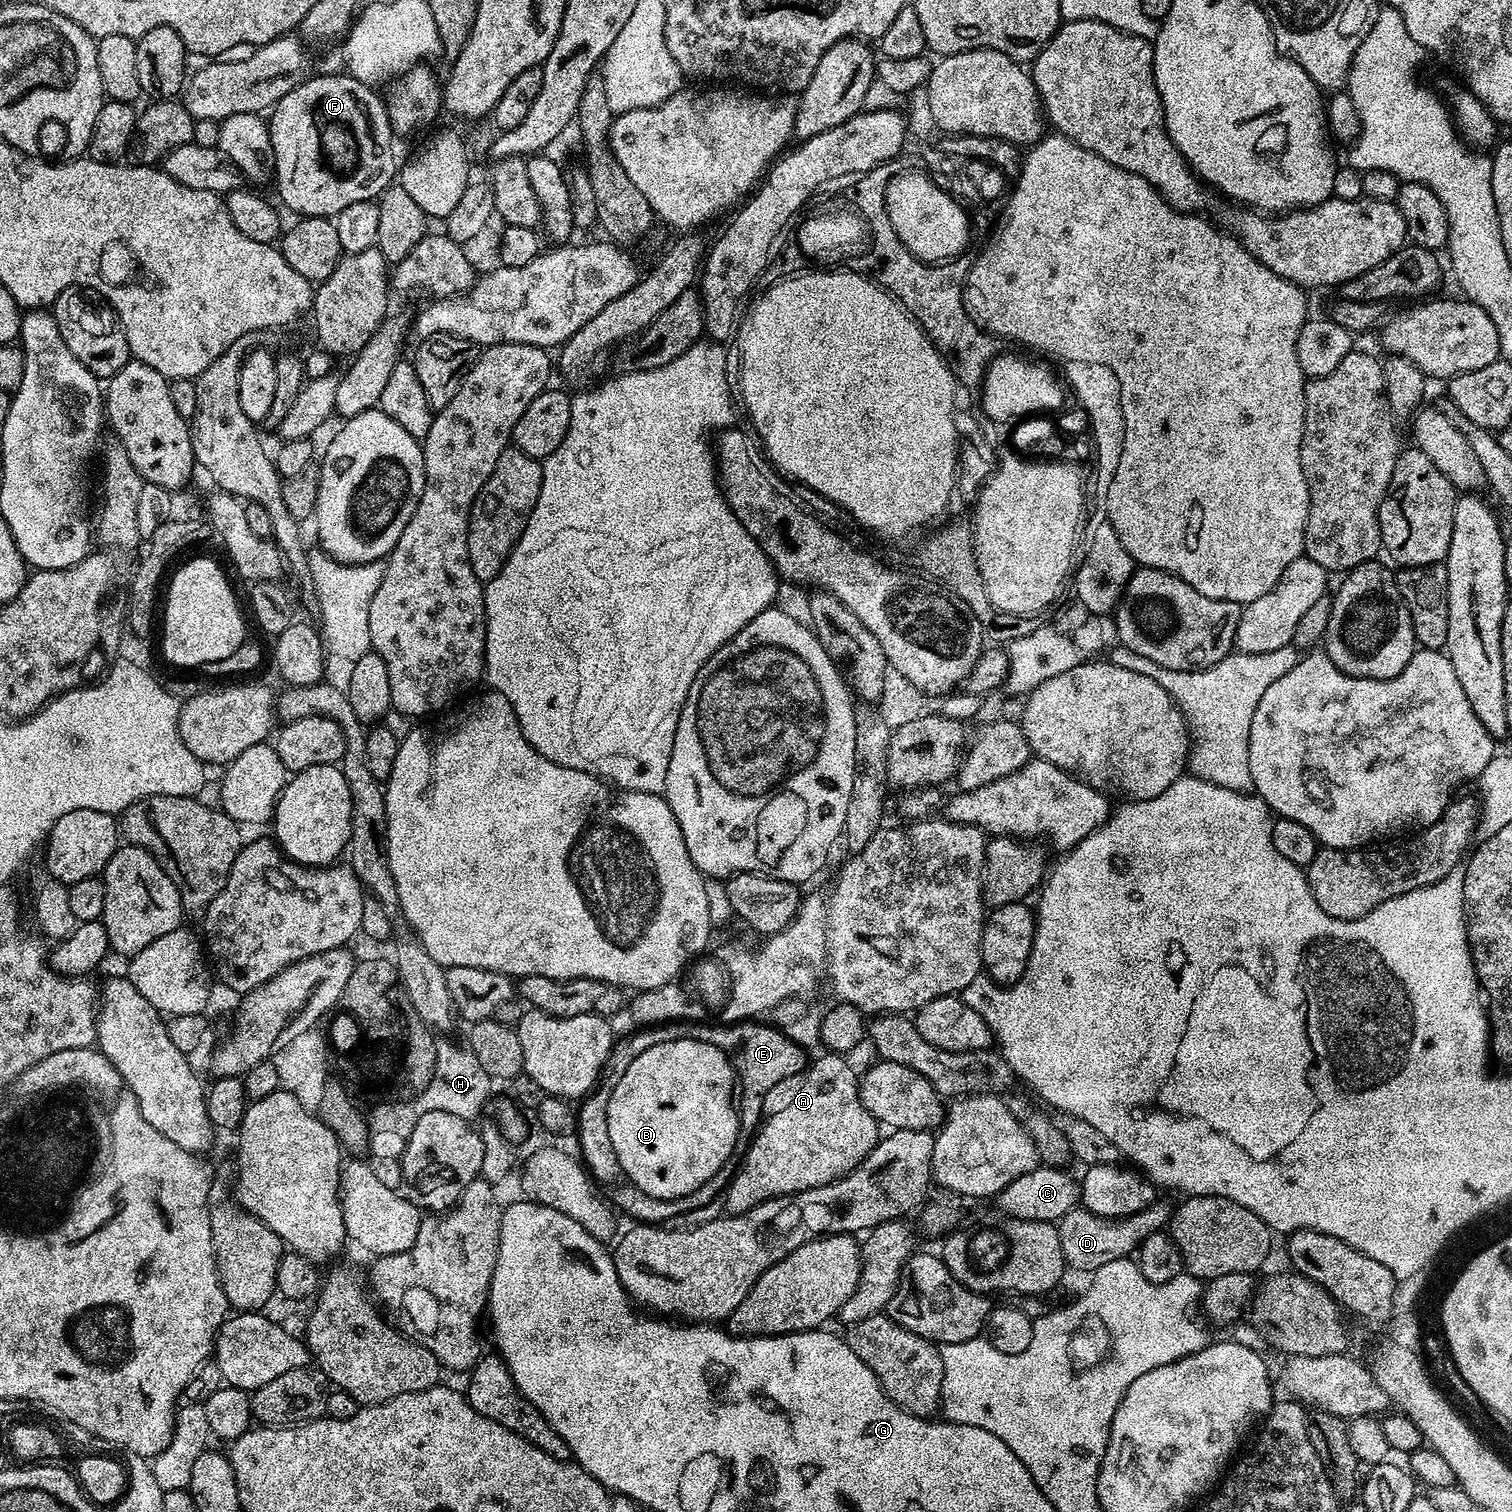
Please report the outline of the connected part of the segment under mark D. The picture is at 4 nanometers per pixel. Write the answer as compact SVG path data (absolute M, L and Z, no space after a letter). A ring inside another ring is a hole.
M1164 1198L1149 1204L1133 1216L1121 1216L1118 1220L1108 1220L1104 1216L1096 1216L1082 1206L1071 1208L1058 1222L1058 1238L1062 1242L1062 1258L1069 1269L1091 1274L1098 1271L1106 1262L1114 1262L1131 1257L1139 1249L1140 1244L1150 1234L1169 1227L1174 1208Z

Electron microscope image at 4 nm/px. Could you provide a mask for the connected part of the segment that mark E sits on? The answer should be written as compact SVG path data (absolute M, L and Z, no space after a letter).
M673 1022L671 1024L657 1024L644 1026L633 1036L624 1036L613 1043L610 1054L600 1071L600 1079L596 1081L596 1087L583 1097L576 1114L575 1139L580 1139L579 1159L584 1168L590 1173L591 1179L597 1185L605 1184L612 1195L611 1203L617 1209L621 1208L632 1222L642 1224L663 1225L672 1222L675 1216L688 1212L700 1204L700 1196L693 1194L674 1198L673 1200L659 1200L634 1186L628 1180L628 1175L622 1170L618 1162L618 1154L614 1154L614 1146L610 1143L610 1130L606 1130L606 1106L610 1102L610 1094L614 1094L614 1086L626 1074L630 1062L650 1050L650 1046L658 1046L658 1042L670 1042L671 1040L697 1040L698 1042L710 1042L721 1048L732 1062L732 1071L735 1072L739 1091L744 1091L744 1096L750 1103L759 1105L764 1096L778 1086L786 1078L804 1071L810 1063L810 1056L806 1048L797 1044L784 1030L764 1022L728 1022L720 1024L704 1024L705 1022Z

